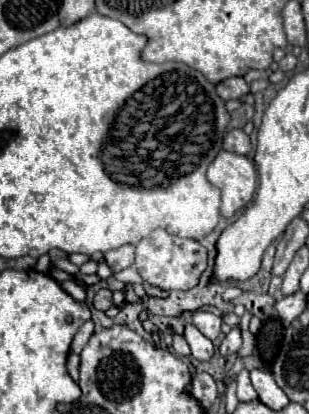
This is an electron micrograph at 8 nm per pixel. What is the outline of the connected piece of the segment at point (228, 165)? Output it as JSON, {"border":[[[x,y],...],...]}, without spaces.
{"border":[[[222,150],[208,166],[208,182],[222,192],[220,214],[232,218],[248,206],[256,190],[256,168],[248,156]]]}

